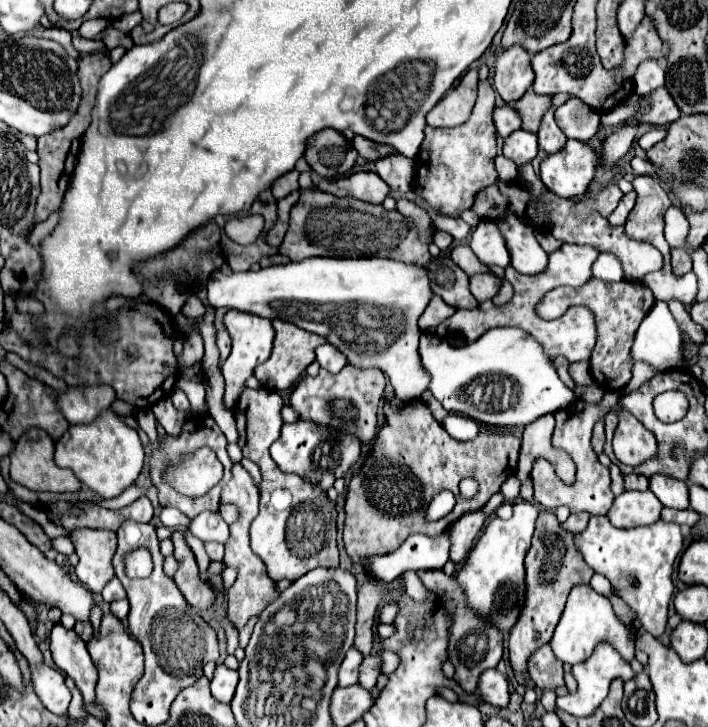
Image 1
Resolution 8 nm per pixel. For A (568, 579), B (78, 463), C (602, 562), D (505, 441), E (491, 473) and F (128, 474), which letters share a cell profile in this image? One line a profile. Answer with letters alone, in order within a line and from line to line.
A
B F
C
D E

